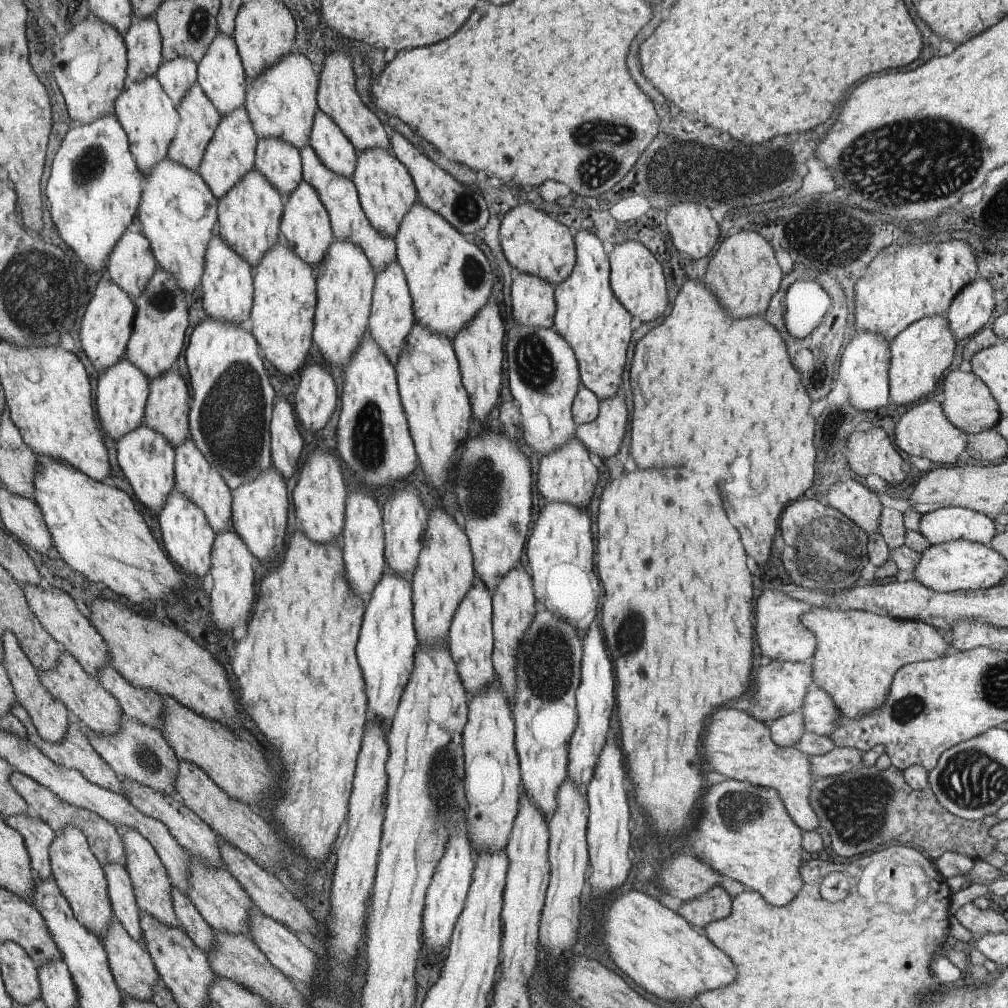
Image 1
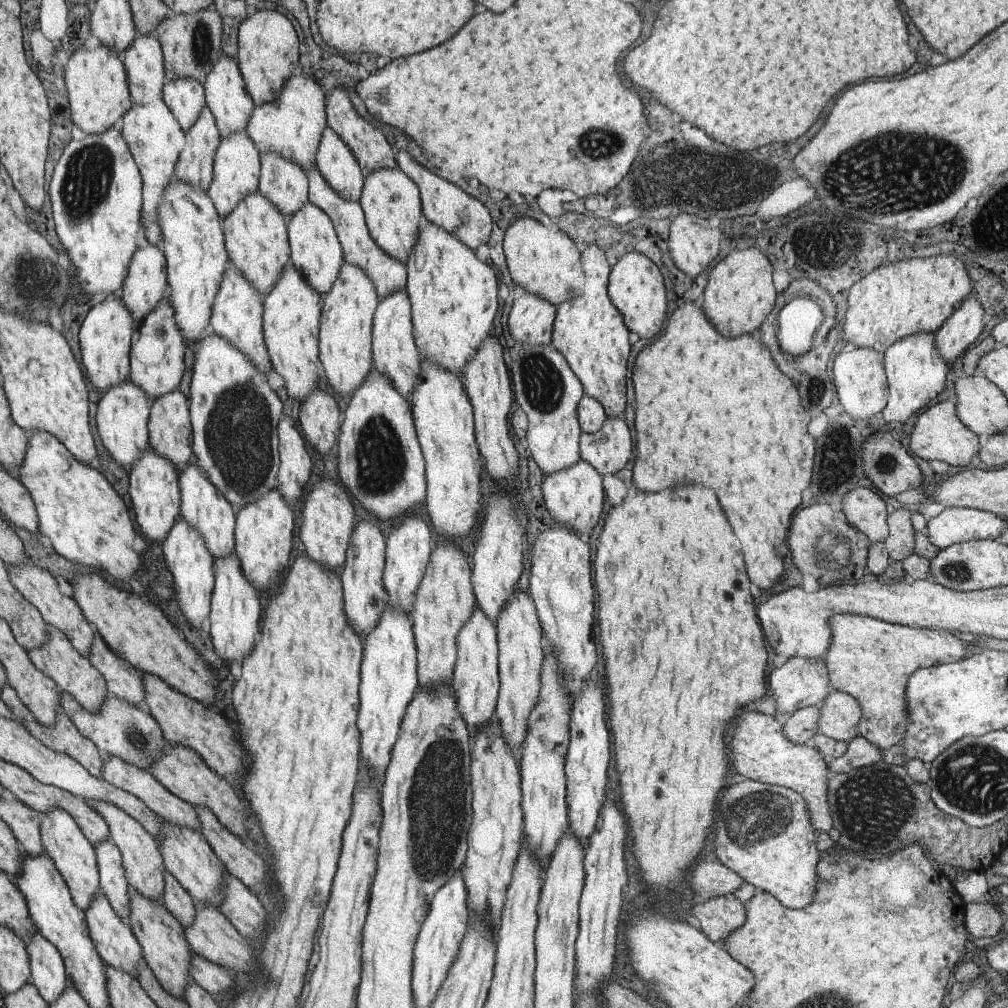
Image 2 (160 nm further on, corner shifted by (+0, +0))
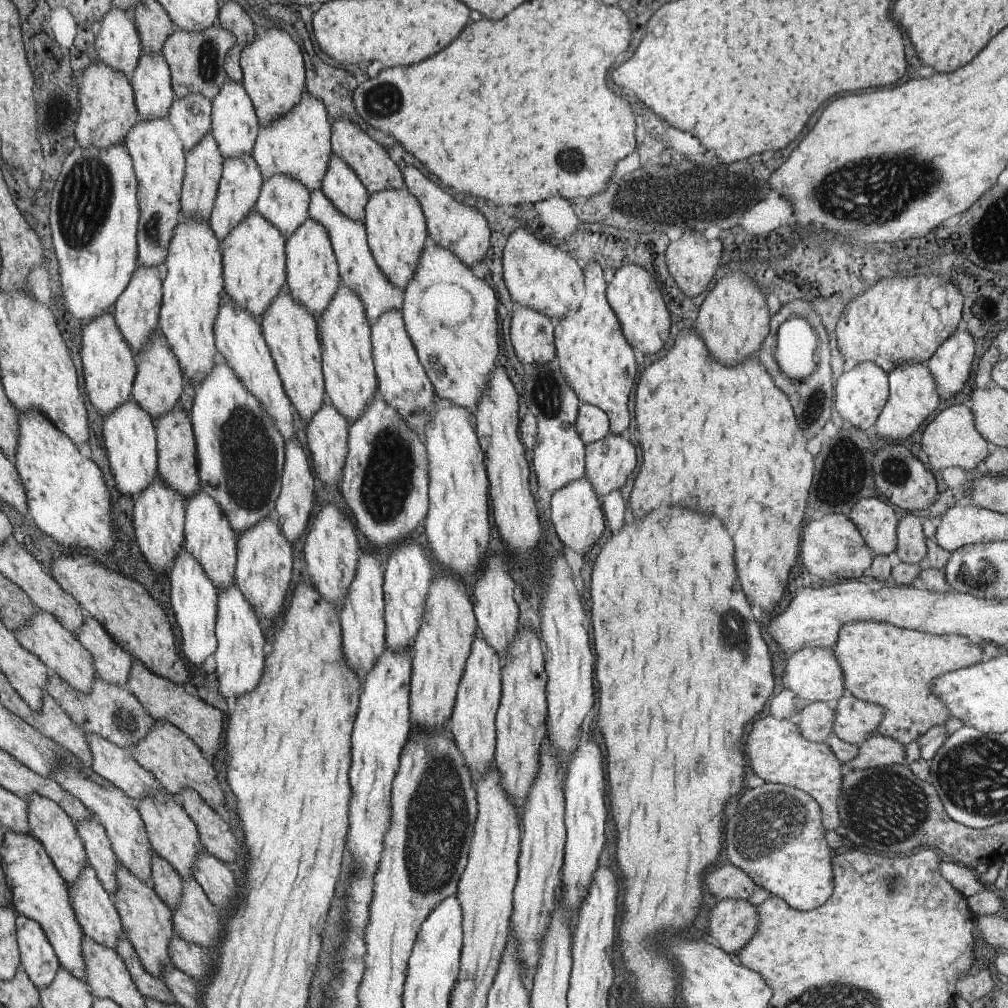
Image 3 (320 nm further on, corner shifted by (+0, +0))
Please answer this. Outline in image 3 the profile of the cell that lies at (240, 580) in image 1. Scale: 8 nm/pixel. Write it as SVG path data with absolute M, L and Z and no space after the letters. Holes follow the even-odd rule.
M236 584L221 586L221 593L217 600L216 625L217 651L215 659L215 674L219 685L219 694L225 699L227 696L242 696L245 692L252 692L259 682L263 671L263 634L259 620L255 618L255 611Z

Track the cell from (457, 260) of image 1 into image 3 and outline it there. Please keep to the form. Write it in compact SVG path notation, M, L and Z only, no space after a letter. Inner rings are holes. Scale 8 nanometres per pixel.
M432 242L425 246L425 251L421 252L416 271L403 290L400 312L403 314L404 329L407 330L409 341L415 346L416 356L436 396L449 400L459 408L467 408L469 412L474 412L481 396L484 395L484 389L489 383L489 376L492 375L495 366L495 358L499 354L497 322L495 322L497 298L493 290L483 282L483 279L477 280L471 274L469 266L465 265L451 249L441 248Z

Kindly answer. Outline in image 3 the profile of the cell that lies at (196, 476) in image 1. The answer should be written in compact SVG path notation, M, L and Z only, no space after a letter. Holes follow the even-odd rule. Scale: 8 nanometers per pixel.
M200 489L193 496L185 498L185 504L185 549L200 562L212 584L217 587L231 586L234 584L233 566L236 566L235 530L216 501Z

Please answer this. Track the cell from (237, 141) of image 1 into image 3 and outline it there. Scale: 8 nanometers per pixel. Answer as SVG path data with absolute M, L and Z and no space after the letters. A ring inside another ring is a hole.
M239 154L239 156L233 156L233 158L224 158L215 203L208 219L209 225L212 226L213 233L216 234L217 238L223 241L225 236L228 236L229 232L236 228L237 224L249 215L249 212L254 210L262 186L262 173L256 162L253 161L251 154Z

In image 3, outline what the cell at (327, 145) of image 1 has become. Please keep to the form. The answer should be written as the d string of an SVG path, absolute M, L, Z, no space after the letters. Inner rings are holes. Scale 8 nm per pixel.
M341 156L329 160L320 190L349 220L364 223L368 190Z

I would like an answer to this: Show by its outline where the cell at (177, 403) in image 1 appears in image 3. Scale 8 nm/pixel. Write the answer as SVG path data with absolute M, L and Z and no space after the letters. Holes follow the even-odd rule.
M169 410L165 415L155 418L157 420L157 456L160 463L157 464L158 479L169 488L179 492L180 496L193 496L200 489L199 486L199 460L195 460L196 446L193 446L192 426L189 426L189 418L181 410Z

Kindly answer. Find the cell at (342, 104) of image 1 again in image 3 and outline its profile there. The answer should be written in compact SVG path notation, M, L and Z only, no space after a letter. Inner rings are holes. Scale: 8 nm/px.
M339 116L337 120L333 120L332 150L335 156L341 156L345 160L345 164L349 164L349 168L363 182L368 194L380 192L385 188L401 188L403 186L399 168L389 158L387 150L367 132L360 130L348 117Z

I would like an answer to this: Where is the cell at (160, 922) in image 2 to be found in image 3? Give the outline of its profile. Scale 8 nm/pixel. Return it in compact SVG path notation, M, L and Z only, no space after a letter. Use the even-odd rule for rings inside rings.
M117 865L117 890L113 896L117 913L120 914L121 925L124 926L124 937L131 942L140 958L141 965L153 977L159 978L164 968L171 963L168 946L172 942L175 930L173 929L173 912L156 896L150 885L135 876L125 866Z

